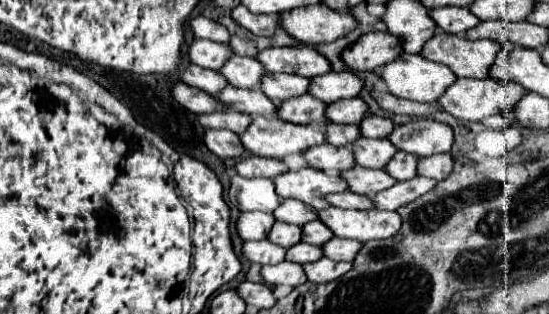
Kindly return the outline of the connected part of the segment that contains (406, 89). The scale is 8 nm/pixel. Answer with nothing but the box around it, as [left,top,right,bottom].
[380,54,456,102]

